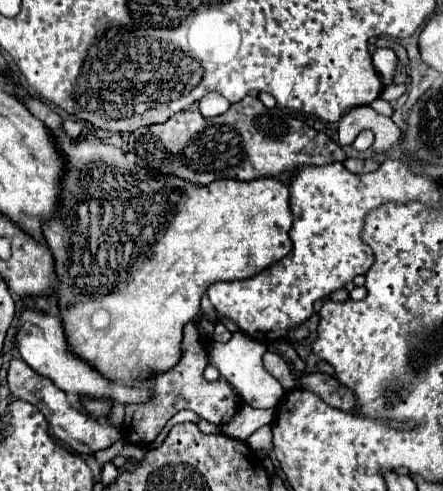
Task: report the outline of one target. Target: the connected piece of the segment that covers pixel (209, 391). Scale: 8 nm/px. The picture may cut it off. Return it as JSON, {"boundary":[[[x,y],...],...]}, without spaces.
{"boundary":[[[189,322],[185,326],[183,356],[179,360],[179,364],[175,368],[167,370],[165,374],[151,378],[155,398],[149,404],[129,404],[127,406],[125,422],[121,426],[123,438],[127,442],[131,442],[131,444],[151,444],[159,436],[163,426],[173,418],[173,414],[177,414],[179,410],[185,410],[185,408],[197,412],[201,418],[205,418],[207,422],[217,424],[217,426],[227,424],[235,416],[235,412],[239,410],[239,396],[233,390],[233,386],[225,378],[217,378],[215,382],[209,382],[209,380],[203,378],[203,370],[209,364],[207,352],[209,352],[207,340],[199,334],[195,322]]]}

